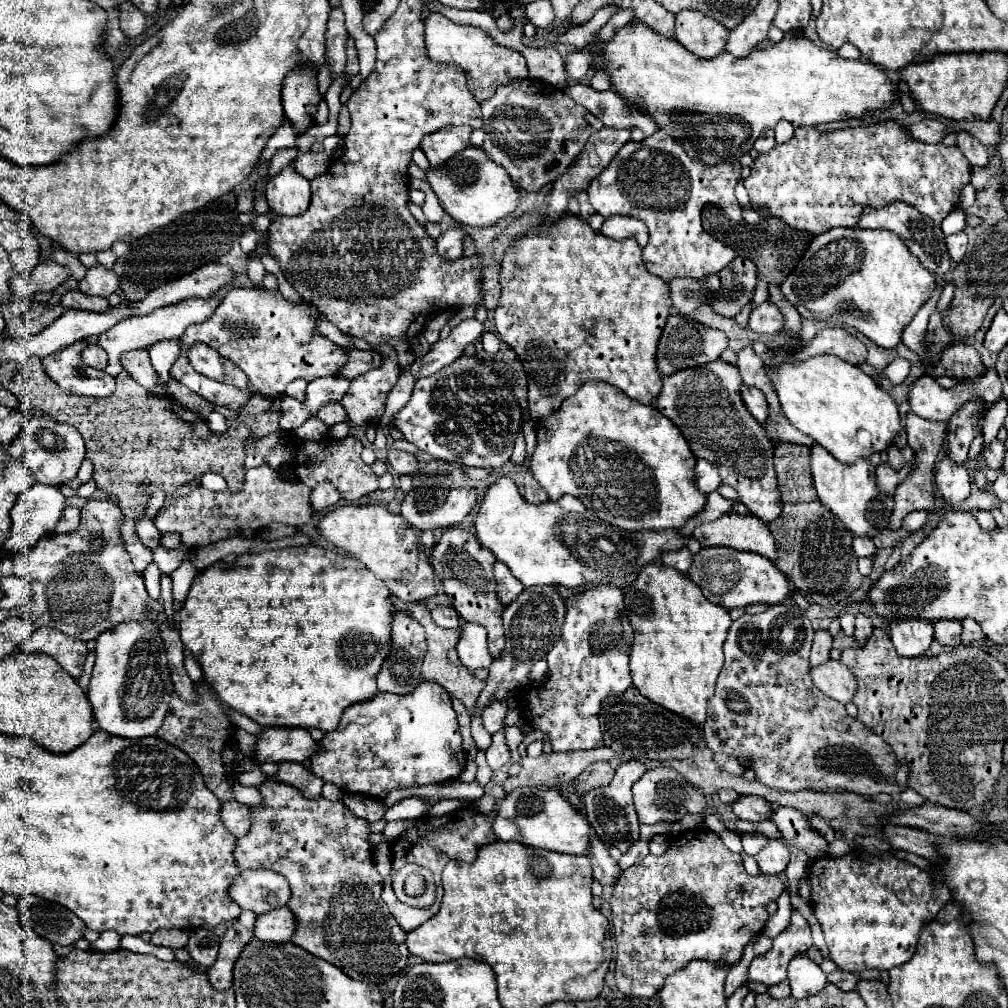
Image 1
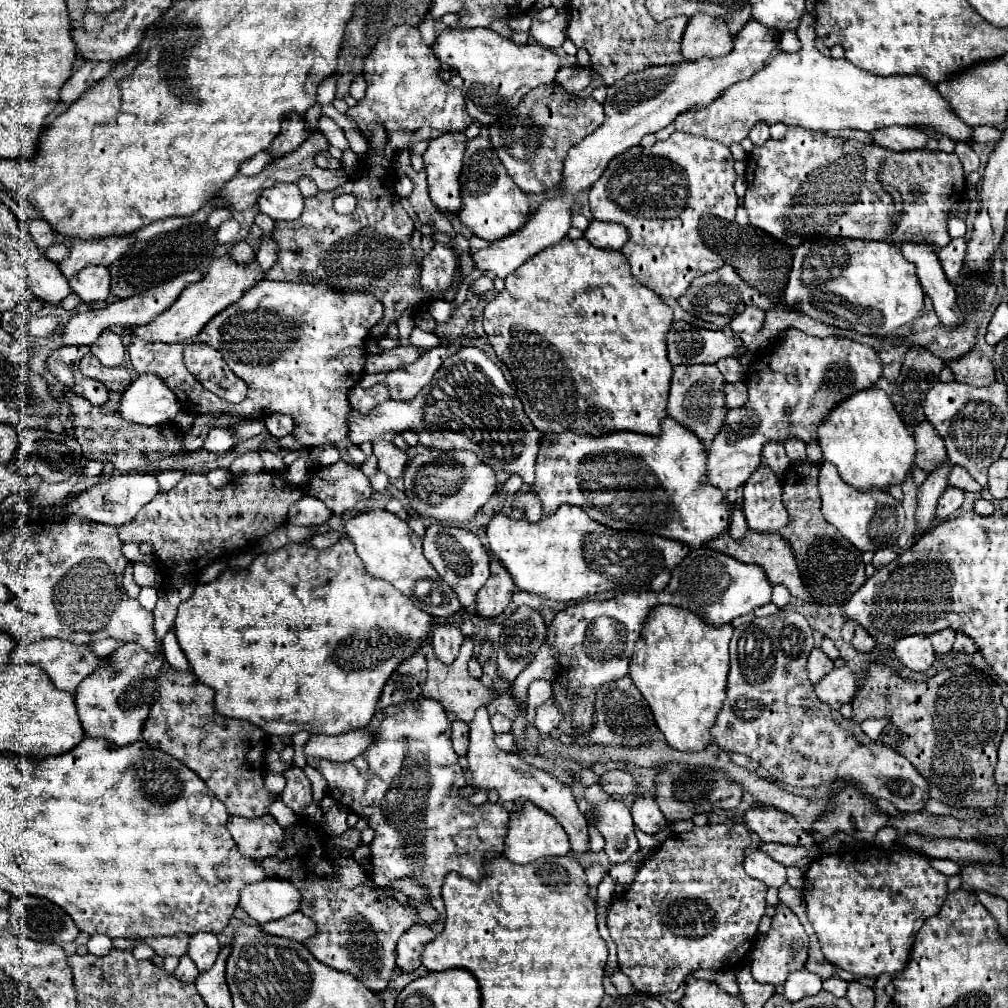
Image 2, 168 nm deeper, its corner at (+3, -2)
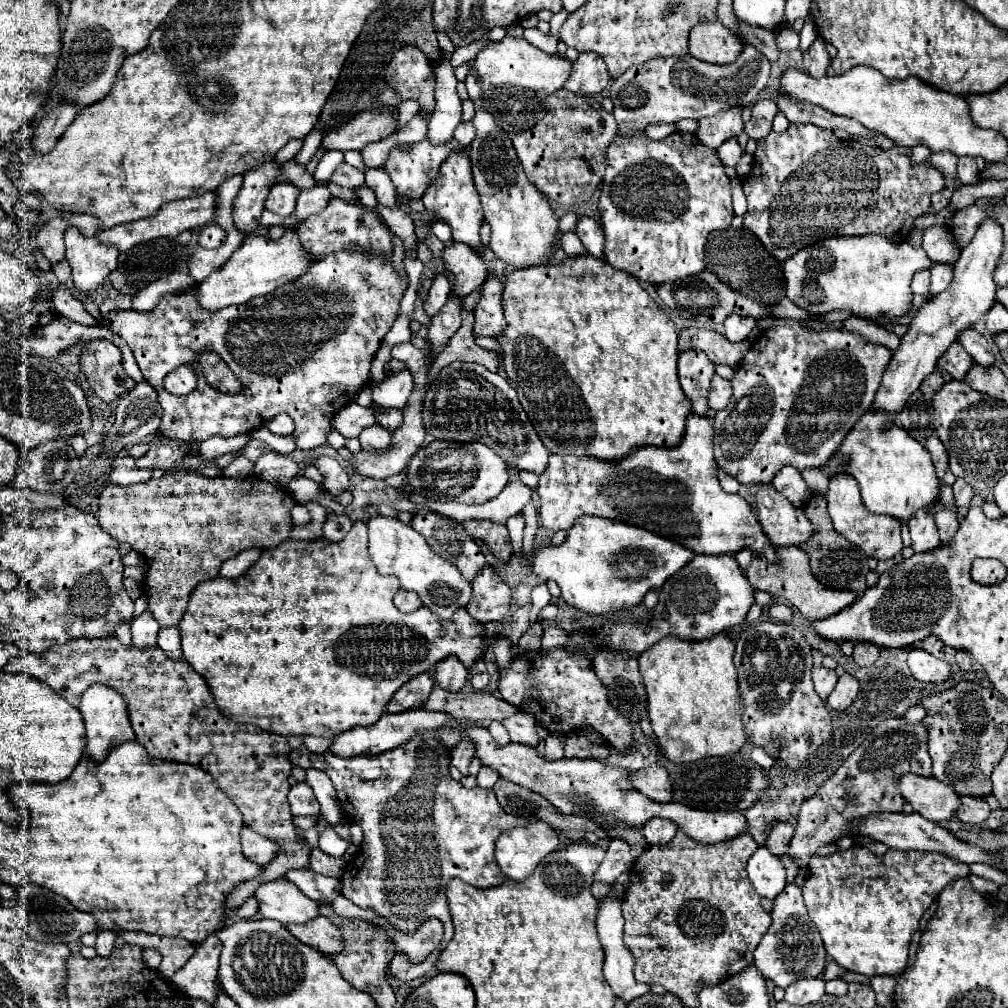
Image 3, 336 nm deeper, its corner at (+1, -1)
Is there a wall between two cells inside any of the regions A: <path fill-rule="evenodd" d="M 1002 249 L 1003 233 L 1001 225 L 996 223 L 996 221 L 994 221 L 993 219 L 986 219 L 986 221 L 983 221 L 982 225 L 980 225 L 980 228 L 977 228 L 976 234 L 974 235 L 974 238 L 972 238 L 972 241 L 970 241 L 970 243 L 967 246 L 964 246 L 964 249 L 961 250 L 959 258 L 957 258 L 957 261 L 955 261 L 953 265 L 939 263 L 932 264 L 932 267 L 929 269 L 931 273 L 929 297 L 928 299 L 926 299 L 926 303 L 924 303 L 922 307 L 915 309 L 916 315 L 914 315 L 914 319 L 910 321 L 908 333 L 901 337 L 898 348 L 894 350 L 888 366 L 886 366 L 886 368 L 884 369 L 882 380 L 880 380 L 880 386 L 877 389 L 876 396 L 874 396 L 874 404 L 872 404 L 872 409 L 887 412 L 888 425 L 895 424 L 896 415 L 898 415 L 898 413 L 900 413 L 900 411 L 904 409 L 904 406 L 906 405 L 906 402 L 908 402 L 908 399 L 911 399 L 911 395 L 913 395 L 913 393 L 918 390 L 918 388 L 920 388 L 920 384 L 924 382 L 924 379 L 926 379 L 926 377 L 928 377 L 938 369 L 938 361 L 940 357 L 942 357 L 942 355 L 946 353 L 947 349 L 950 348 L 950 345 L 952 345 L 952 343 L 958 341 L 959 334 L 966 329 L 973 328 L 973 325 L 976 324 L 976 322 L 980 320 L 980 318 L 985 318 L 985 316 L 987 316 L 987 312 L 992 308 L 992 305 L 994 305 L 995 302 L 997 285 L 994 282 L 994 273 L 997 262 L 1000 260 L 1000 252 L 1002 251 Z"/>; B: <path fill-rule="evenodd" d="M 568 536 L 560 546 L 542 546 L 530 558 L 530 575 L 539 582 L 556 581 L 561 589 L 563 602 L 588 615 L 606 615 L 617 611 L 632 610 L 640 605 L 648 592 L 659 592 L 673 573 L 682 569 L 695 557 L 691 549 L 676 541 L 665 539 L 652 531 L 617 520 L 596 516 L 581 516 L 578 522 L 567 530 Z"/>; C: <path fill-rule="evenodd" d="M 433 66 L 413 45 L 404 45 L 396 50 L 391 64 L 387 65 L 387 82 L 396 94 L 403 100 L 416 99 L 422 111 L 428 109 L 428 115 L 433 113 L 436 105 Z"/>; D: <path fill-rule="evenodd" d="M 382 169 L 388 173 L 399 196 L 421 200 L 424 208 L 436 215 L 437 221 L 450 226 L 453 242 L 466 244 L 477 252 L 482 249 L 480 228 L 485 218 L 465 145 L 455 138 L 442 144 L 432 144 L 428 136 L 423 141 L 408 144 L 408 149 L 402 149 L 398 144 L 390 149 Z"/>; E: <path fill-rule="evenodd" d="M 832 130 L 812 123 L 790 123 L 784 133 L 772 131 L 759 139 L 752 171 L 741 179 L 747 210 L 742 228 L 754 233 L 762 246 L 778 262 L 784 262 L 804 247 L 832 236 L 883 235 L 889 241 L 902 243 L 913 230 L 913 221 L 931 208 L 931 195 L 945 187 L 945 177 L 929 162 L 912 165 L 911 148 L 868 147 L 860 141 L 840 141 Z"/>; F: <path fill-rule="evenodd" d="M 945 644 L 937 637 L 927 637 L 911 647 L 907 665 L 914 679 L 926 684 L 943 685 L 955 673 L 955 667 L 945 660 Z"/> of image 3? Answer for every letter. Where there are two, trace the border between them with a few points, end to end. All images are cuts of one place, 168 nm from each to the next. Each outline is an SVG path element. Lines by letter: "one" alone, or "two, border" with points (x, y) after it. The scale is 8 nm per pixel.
A: two, border (953, 265), (952, 278), (947, 286), (929, 296)
B: one
C: one
D: two, border (467, 151), (454, 151), (440, 165), (434, 179), (423, 192), (421, 200)
E: one
F: two, border (917, 645), (933, 656), (938, 656), (944, 660)

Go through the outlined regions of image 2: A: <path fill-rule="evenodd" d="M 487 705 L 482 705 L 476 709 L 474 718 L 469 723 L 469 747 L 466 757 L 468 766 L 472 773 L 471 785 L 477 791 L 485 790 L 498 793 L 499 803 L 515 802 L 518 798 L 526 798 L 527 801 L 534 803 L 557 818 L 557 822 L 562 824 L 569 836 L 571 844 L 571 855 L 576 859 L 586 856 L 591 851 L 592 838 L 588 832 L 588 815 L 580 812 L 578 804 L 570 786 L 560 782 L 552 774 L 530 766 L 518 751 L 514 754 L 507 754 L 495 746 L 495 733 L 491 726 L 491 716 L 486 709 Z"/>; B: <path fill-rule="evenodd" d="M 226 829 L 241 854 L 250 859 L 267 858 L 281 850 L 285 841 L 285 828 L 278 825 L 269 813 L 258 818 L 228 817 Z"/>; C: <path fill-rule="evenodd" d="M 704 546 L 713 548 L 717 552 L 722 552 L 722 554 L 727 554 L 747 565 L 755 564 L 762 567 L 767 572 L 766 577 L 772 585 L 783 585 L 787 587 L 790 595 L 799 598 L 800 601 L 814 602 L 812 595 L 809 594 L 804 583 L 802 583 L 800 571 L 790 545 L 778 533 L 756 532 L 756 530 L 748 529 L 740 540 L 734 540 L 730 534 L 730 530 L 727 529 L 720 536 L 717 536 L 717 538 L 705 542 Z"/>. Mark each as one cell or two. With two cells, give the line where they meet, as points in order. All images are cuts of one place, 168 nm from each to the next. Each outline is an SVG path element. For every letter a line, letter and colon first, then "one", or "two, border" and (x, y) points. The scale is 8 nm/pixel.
A: one
B: one
C: one

